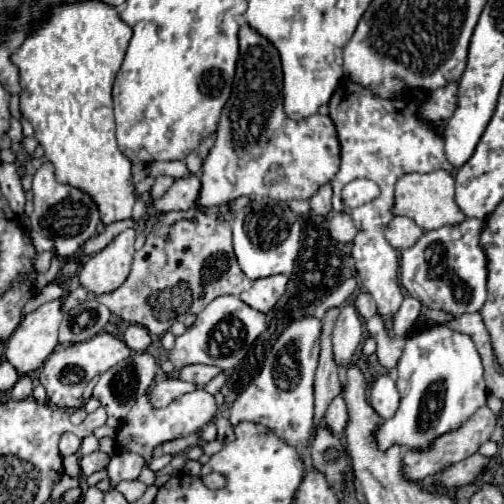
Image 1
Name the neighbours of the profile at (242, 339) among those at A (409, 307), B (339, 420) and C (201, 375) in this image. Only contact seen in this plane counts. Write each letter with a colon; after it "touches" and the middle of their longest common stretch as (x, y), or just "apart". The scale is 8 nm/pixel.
A: apart
B: apart
C: touches (201, 363)

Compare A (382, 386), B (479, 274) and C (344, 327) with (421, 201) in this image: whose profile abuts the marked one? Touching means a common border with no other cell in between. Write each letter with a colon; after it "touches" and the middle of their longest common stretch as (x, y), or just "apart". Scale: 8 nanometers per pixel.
A: apart
B: touches (445, 226)
C: apart

